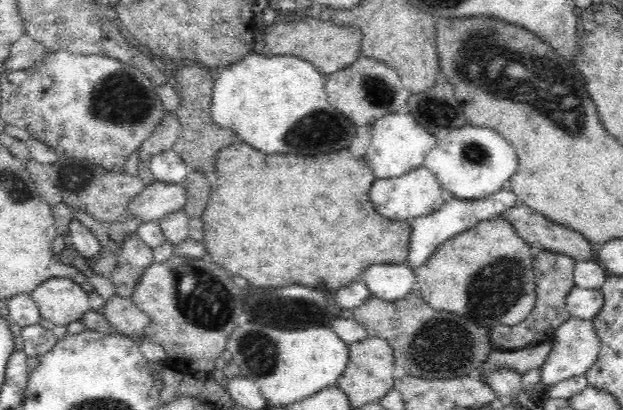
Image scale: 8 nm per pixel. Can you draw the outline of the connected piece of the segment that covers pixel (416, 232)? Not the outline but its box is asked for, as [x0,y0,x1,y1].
[406,189,519,270]

